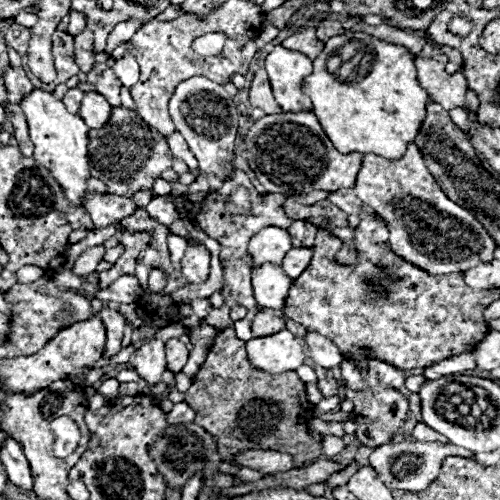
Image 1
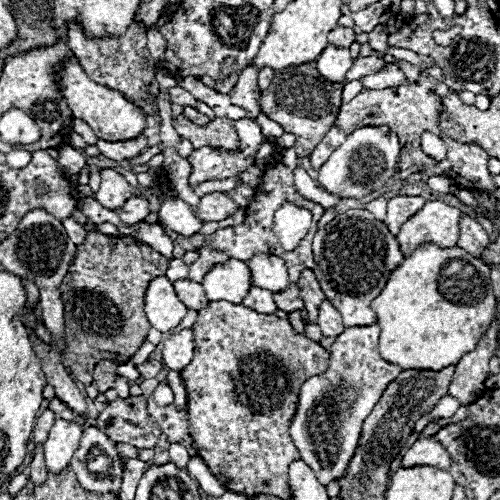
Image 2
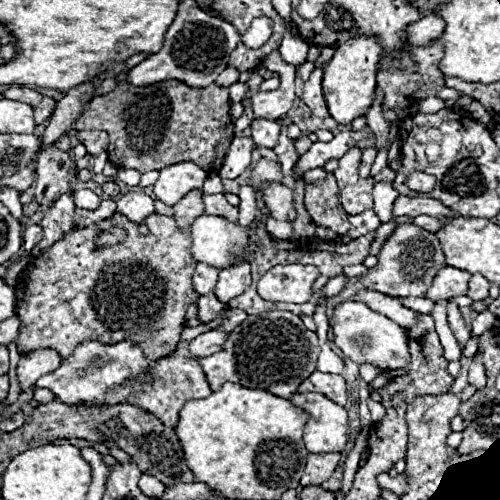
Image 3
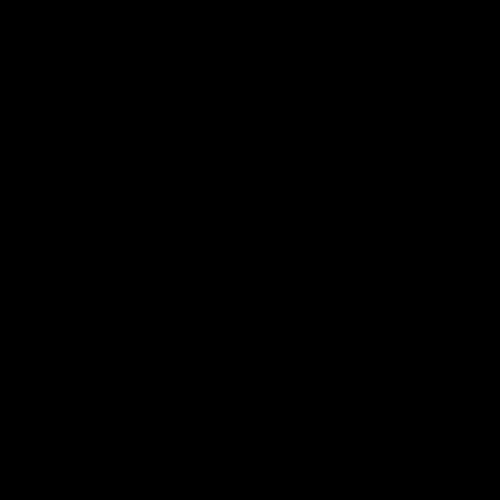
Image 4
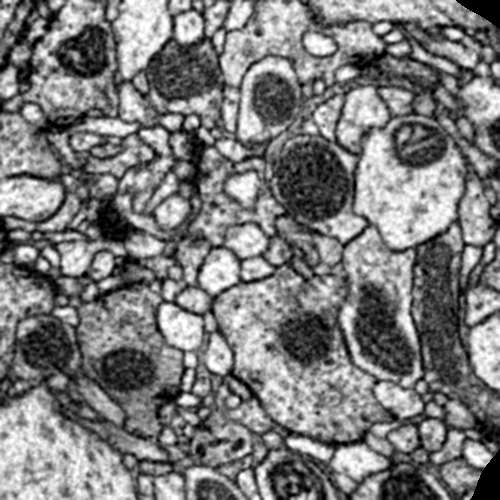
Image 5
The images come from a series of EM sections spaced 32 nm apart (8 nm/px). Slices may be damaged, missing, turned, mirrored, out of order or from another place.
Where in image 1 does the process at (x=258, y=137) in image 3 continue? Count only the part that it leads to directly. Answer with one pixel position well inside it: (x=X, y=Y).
(x=177, y=354)

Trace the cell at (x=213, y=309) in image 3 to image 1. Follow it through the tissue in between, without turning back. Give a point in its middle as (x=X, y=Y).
(x=303, y=234)

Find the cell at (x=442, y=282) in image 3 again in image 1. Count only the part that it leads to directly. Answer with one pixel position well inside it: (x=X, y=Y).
(x=95, y=111)

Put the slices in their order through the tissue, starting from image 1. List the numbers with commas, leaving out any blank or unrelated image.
1, 5, 2, 3

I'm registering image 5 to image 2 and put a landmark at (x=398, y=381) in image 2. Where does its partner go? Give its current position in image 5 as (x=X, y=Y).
(x=418, y=260)

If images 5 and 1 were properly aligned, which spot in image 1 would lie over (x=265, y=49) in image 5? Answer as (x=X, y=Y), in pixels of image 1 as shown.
(x=170, y=80)

